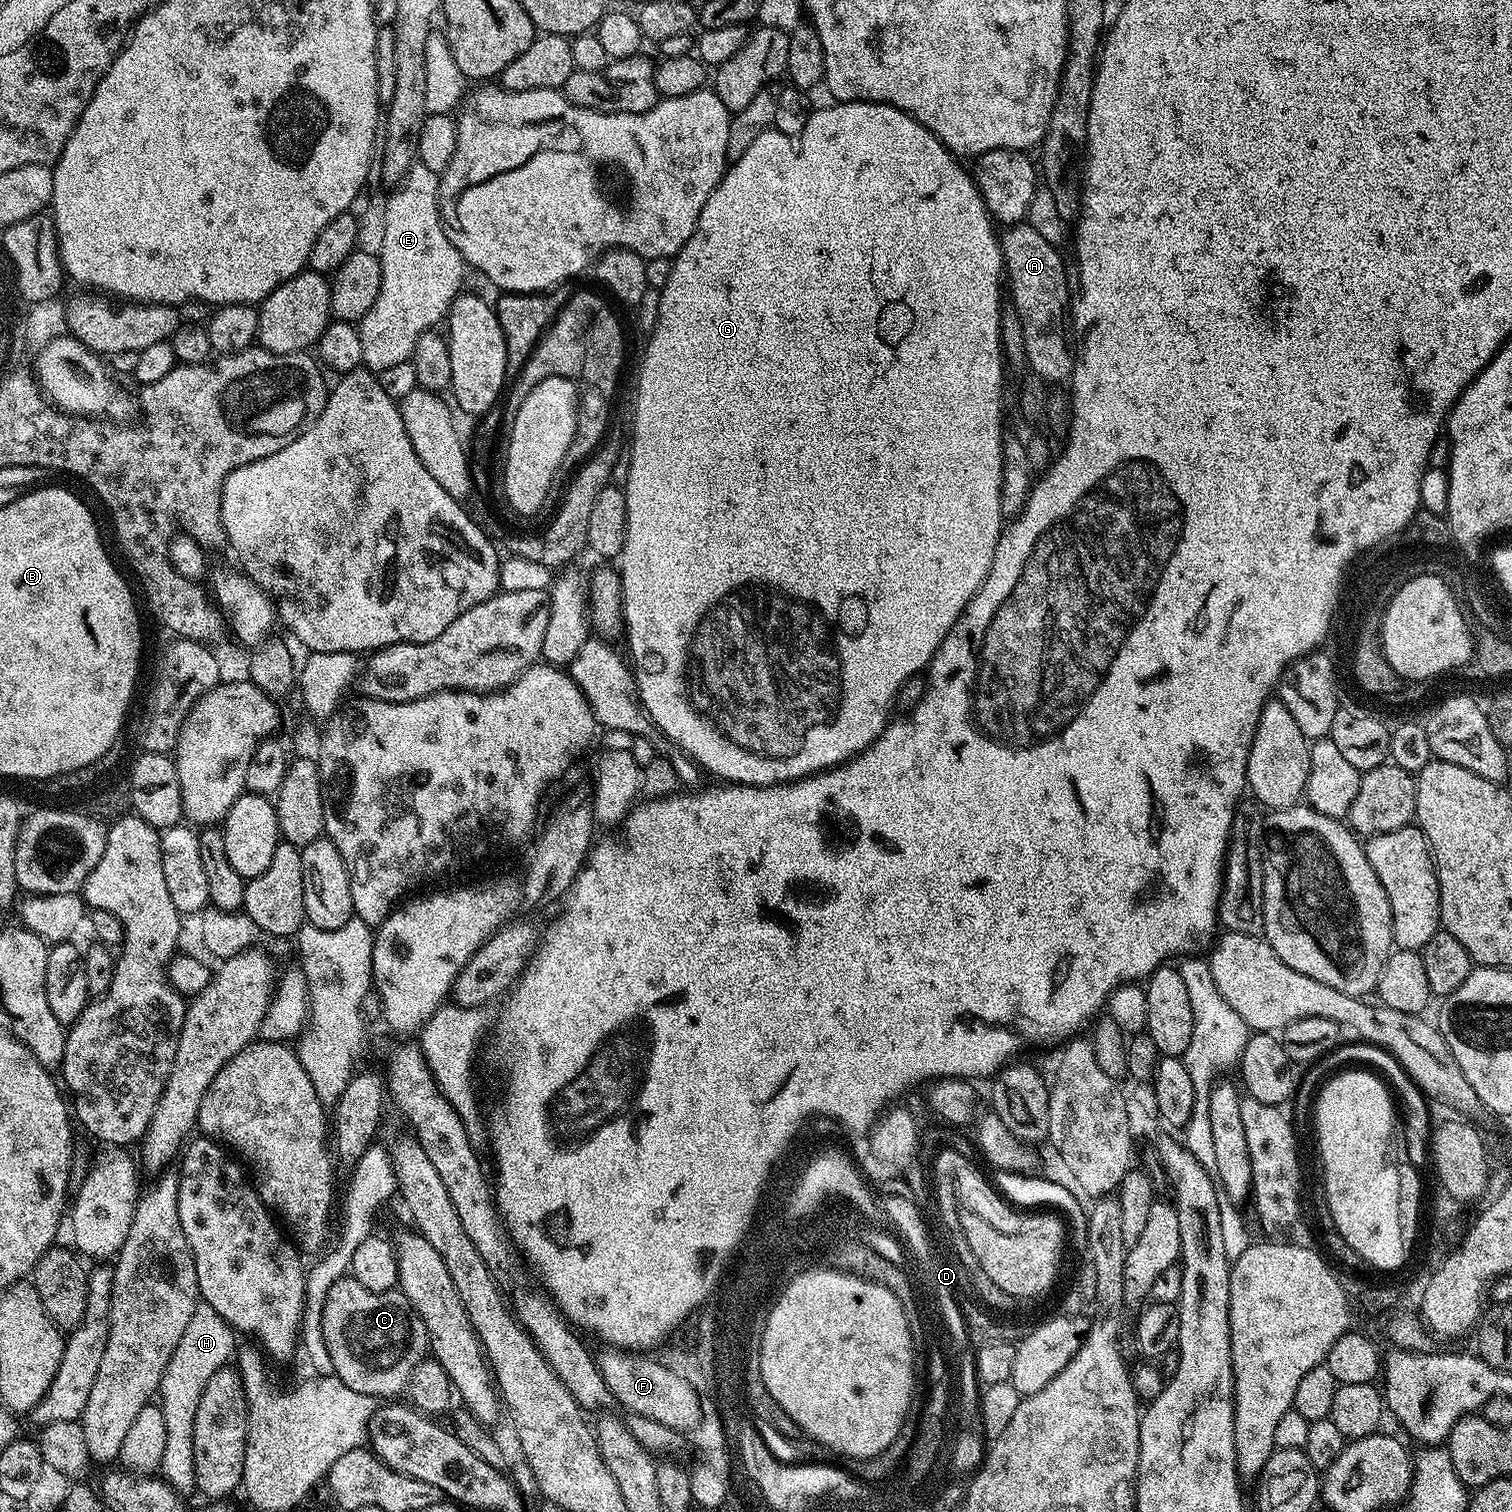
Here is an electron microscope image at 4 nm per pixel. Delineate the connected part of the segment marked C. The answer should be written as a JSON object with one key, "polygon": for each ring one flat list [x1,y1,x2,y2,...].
{"polygon":[[344,1275,330,1286,321,1316,322,1338,336,1377,351,1390,377,1398,396,1398,408,1386,414,1366,429,1355,430,1341,424,1320,399,1290,375,1292]]}

